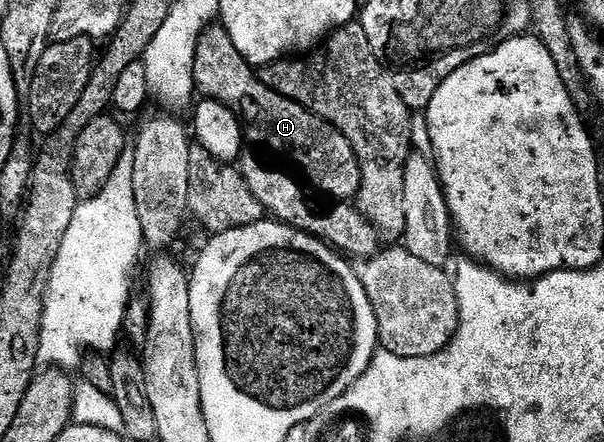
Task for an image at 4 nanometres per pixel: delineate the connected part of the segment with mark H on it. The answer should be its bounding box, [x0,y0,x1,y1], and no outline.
[192,24,362,200]

